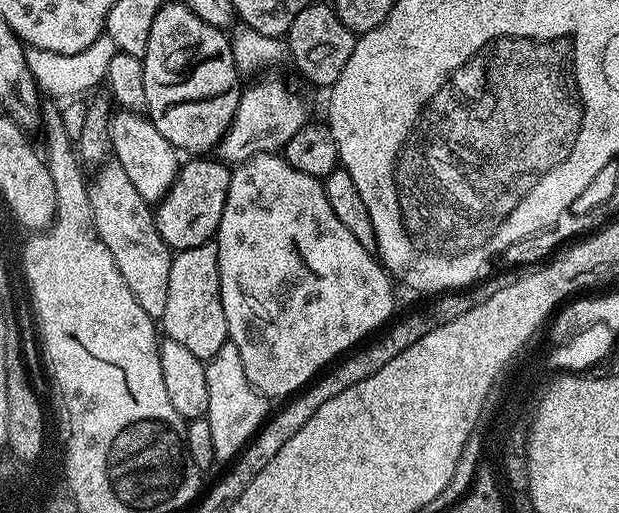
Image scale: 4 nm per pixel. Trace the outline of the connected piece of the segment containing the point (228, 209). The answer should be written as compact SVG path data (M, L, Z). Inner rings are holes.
M261 152L259 156L248 158L231 171L228 198L224 202L224 214L220 218L216 243L220 298L224 306L226 335L229 343L234 344L236 350L240 350L240 362L244 362L244 374L248 374L248 382L252 382L254 389L267 398L286 395L289 397L305 389L323 369L333 365L339 357L349 353L355 346L361 345L367 339L365 336L369 332L377 333L395 315L393 314L395 285L392 283L390 273L382 267L375 253L369 248L360 246L360 242L356 242L356 238L352 235L352 230L348 230L348 226L344 226L344 222L336 218L336 213L332 211L332 206L329 205L328 198L324 194L322 180L317 176L303 174L300 170L296 170L296 166L288 166L285 155Z

